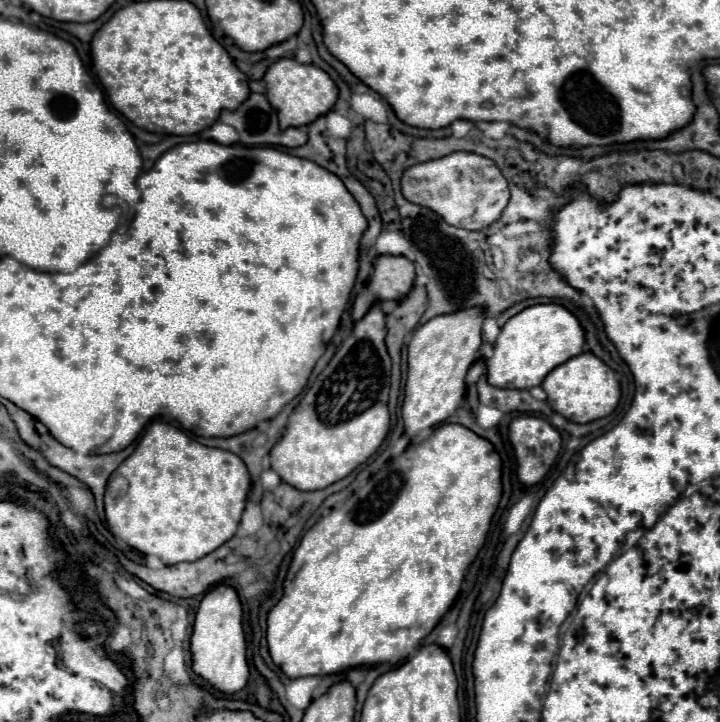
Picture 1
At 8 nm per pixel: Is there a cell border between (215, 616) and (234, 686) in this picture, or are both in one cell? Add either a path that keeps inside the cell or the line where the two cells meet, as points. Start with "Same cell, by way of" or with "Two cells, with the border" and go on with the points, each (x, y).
Same cell, by way of (215, 629), (227, 658), (227, 672)

